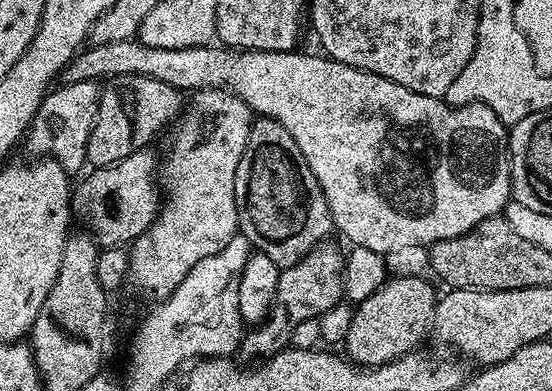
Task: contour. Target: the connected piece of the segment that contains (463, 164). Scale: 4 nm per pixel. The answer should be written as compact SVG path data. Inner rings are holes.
M138 39L92 45L81 49L76 58L65 67L62 81L63 84L73 85L83 81L96 81L101 79L100 77L111 79L122 75L142 75L150 79L158 79L158 83L170 83L170 87L181 91L227 89L238 99L245 101L252 108L253 114L260 117L269 117L270 120L276 121L282 127L286 127L286 131L290 131L290 136L294 138L294 143L298 143L298 151L302 151L310 171L318 179L318 183L326 195L328 215L332 219L333 226L337 230L341 229L344 232L345 239L352 241L348 243L353 246L370 247L370 251L378 251L385 255L400 253L403 249L416 249L419 245L430 247L436 241L454 239L458 235L468 233L478 223L503 214L504 207L508 204L512 195L512 164L508 158L508 135L510 129L509 126L502 123L502 119L498 119L498 115L490 107L477 104L447 105L439 97L418 95L390 79L367 73L361 69L355 69L346 63L338 63L327 55L315 57L312 53L300 53L301 51L279 53L278 51L233 51L227 47L212 48L211 44L207 44L190 47L189 49L158 49L156 47L146 47Z

